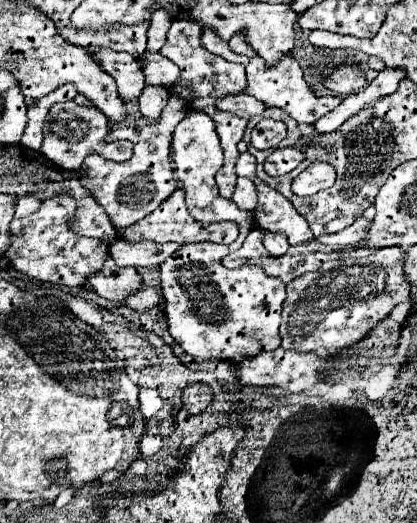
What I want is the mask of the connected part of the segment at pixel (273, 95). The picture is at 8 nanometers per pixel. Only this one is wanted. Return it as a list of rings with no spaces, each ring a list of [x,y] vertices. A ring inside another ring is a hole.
[[[206,29],[203,31],[201,44],[204,48],[208,48],[212,54],[222,56],[224,60],[230,62],[240,62],[246,68],[248,74],[248,88],[246,94],[262,100],[266,106],[278,106],[282,110],[286,110],[296,122],[306,122],[306,124],[314,124],[320,116],[324,116],[326,112],[334,110],[336,106],[342,104],[340,96],[314,96],[314,92],[310,90],[310,86],[306,84],[304,76],[302,76],[302,68],[296,64],[296,60],[292,56],[284,56],[274,68],[268,68],[266,62],[260,56],[248,58],[242,54],[236,54],[230,50],[230,46],[224,40],[218,40],[218,36],[214,36],[214,31]]]

